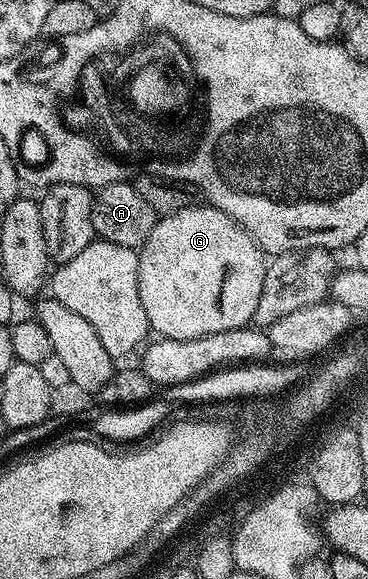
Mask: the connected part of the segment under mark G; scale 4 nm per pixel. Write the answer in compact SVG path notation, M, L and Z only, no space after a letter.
M208 203L190 204L188 209L178 213L166 213L153 225L153 230L141 245L137 258L139 259L139 299L143 299L143 311L147 311L147 323L150 330L158 338L167 339L199 339L203 335L215 335L215 331L231 331L244 329L250 324L255 315L255 307L259 307L259 295L263 292L263 275L267 264L266 254L256 245L246 229L237 225L223 211L214 209Z

